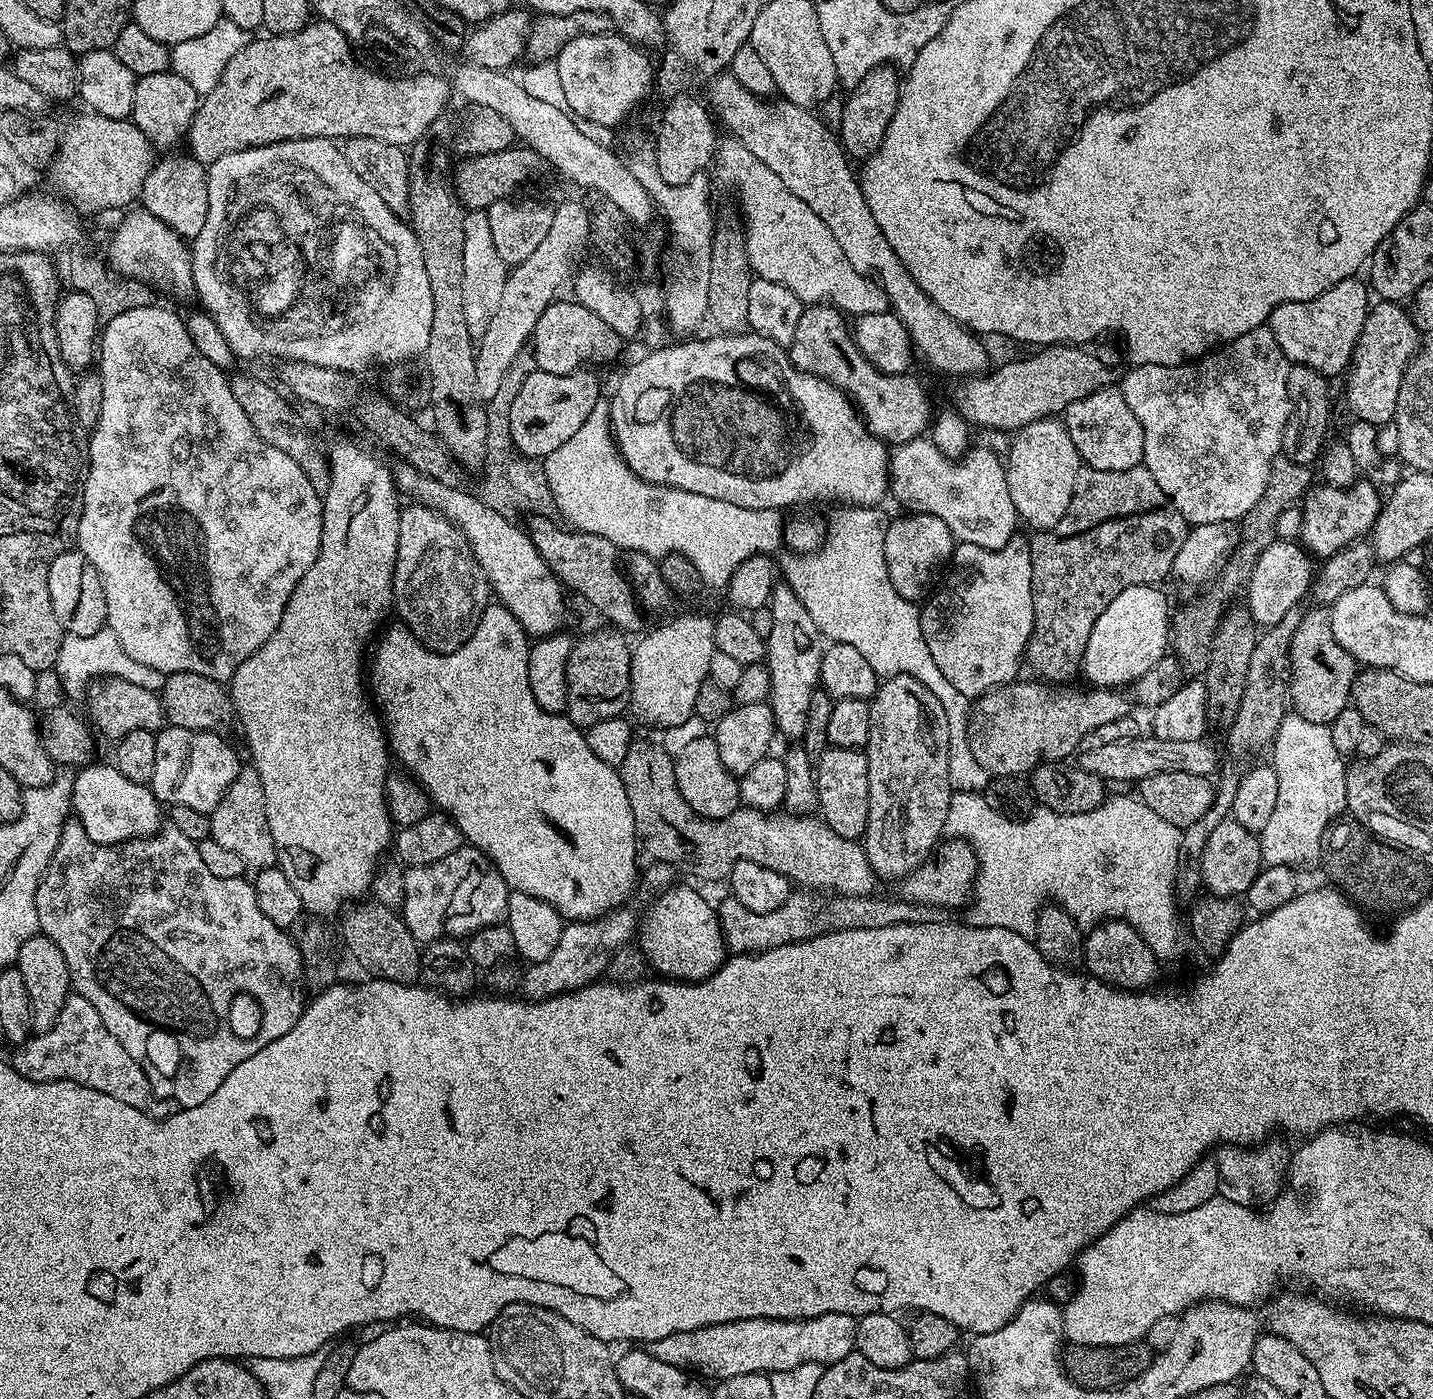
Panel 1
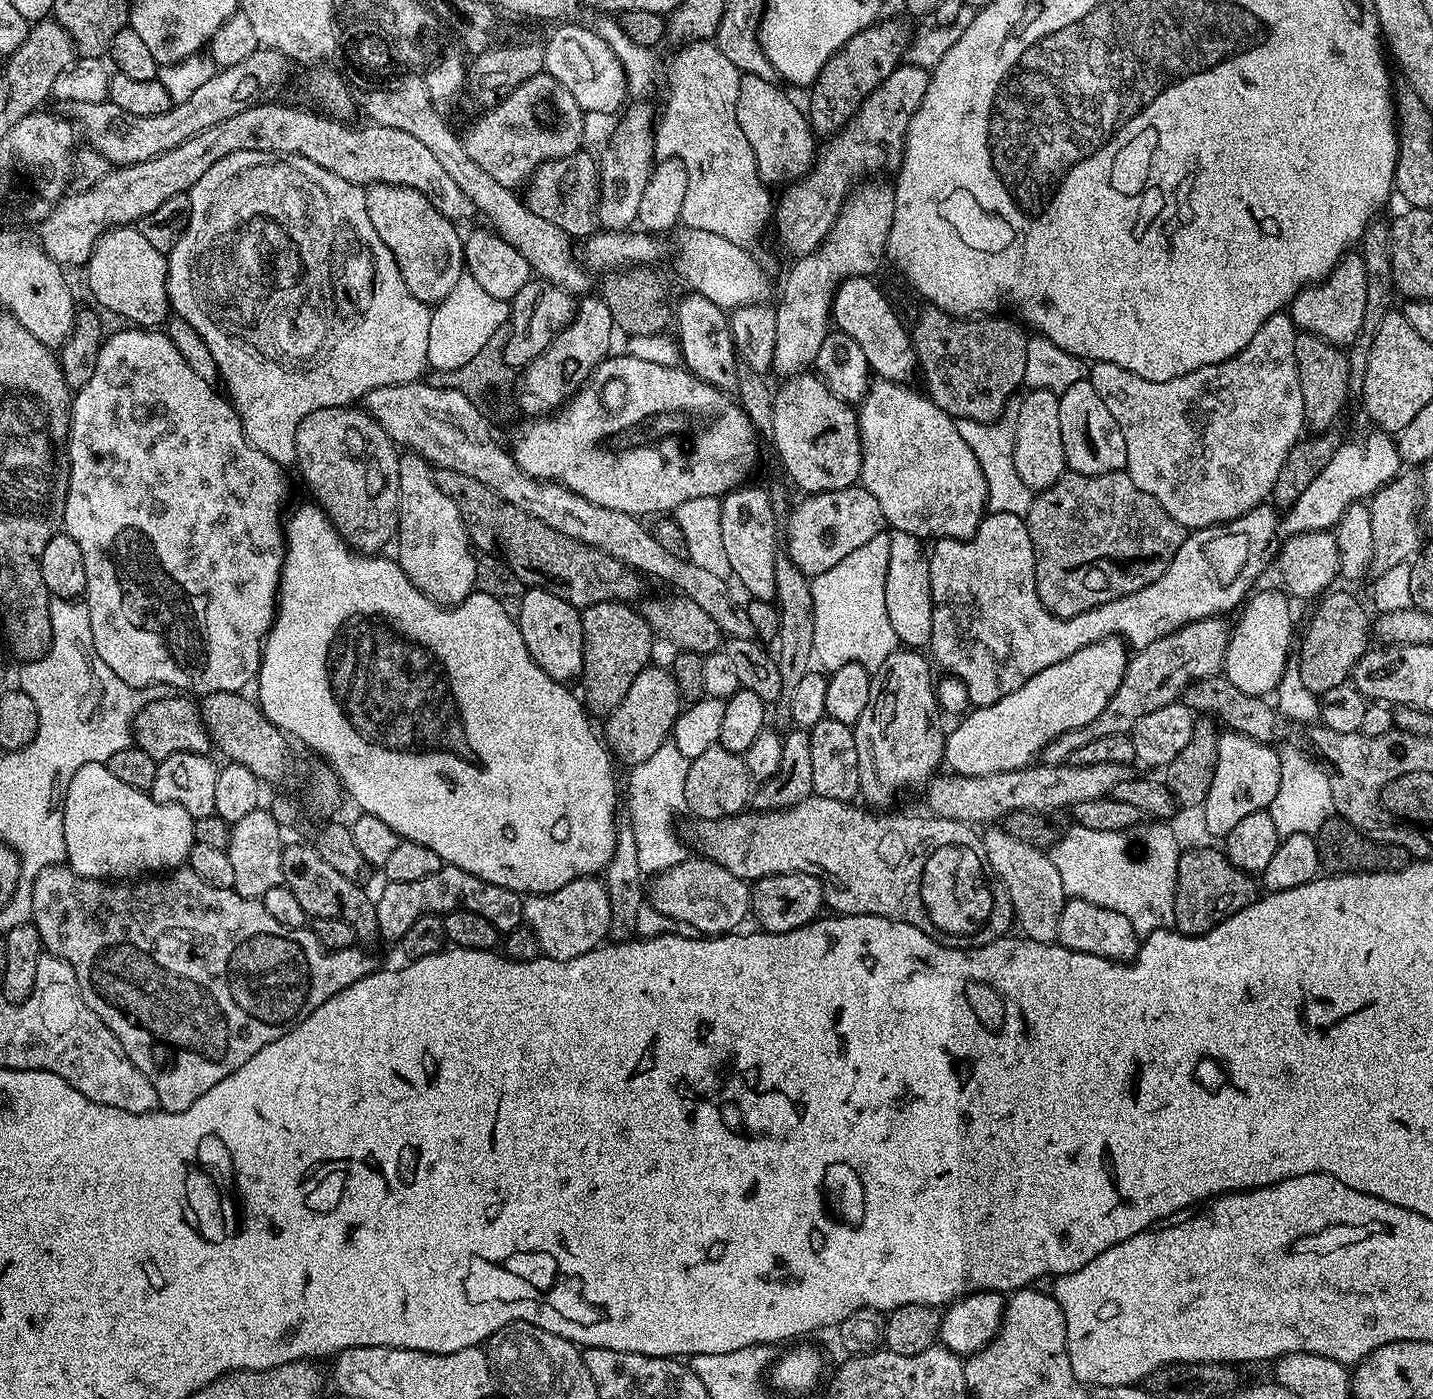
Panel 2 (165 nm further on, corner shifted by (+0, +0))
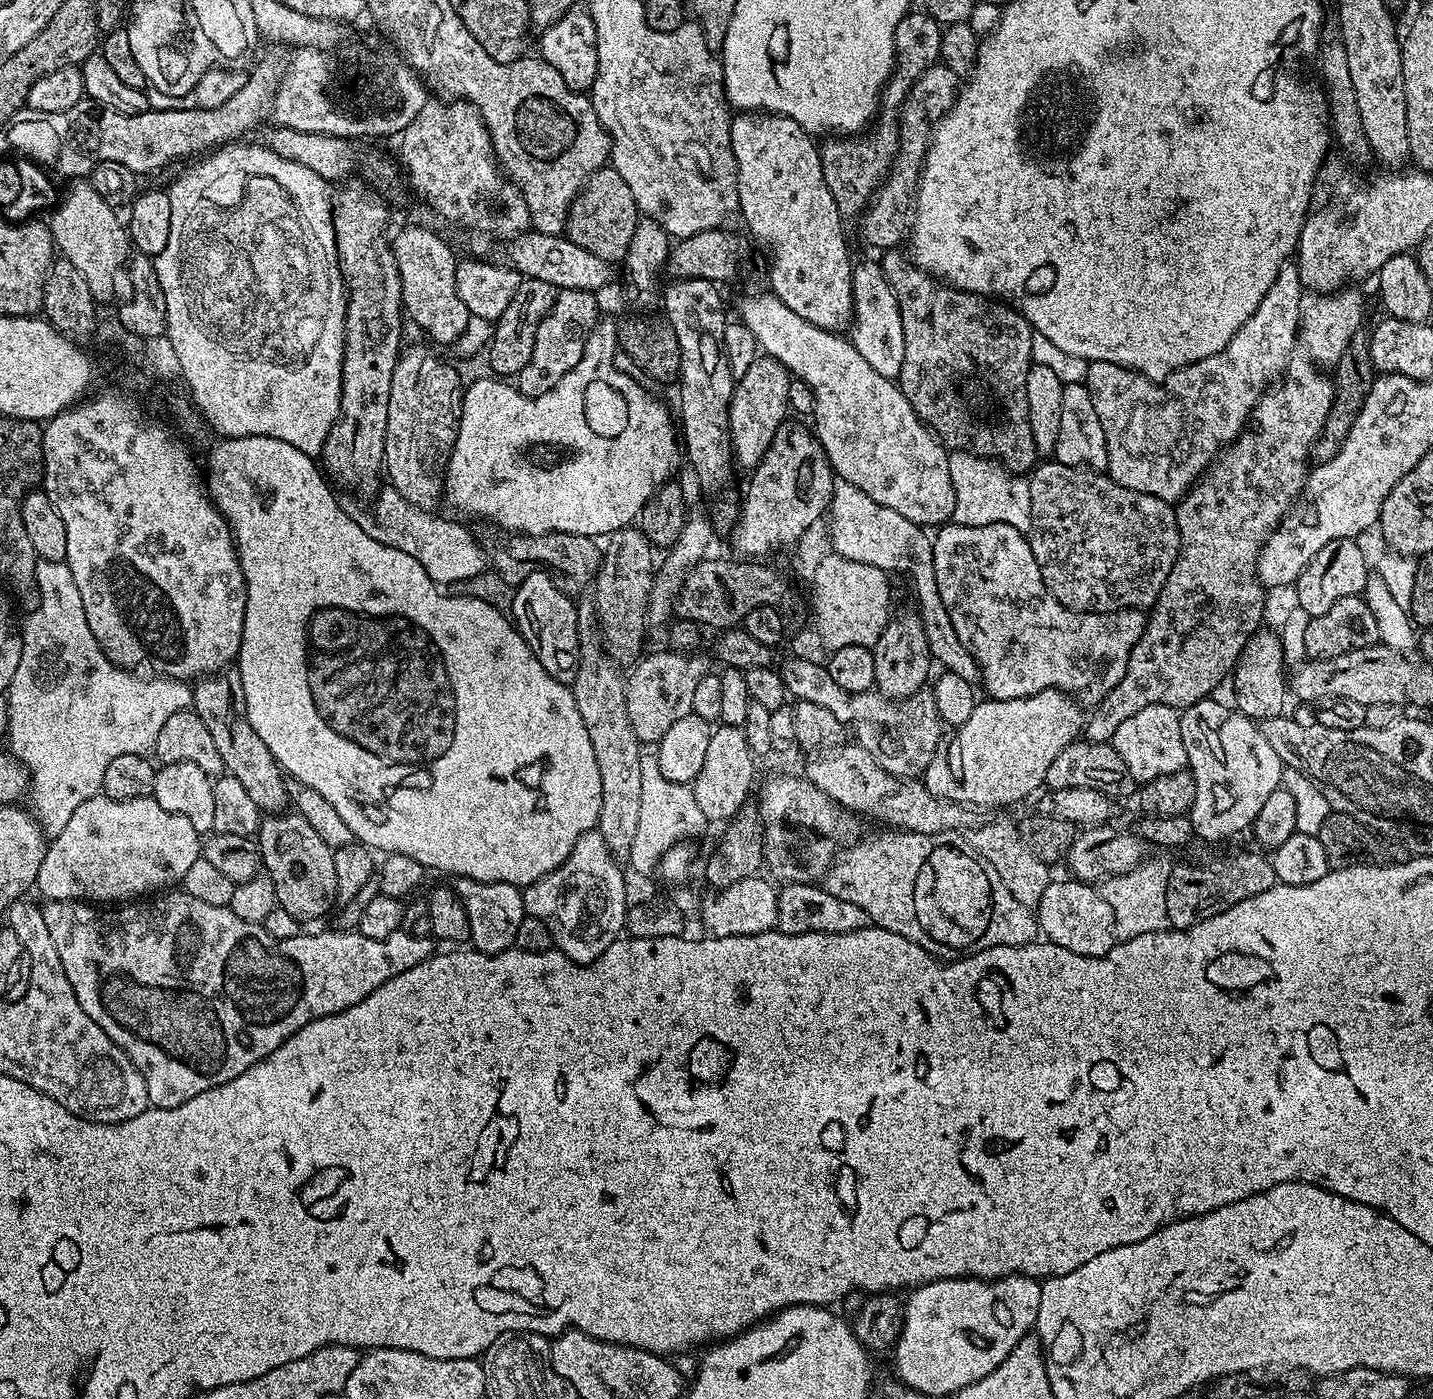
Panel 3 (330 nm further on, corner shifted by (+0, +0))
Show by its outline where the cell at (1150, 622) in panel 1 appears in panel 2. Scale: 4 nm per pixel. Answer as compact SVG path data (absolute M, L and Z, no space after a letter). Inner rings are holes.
M1111 636L1078 650L1070 658L1054 666L1046 666L1046 670L1034 674L1034 678L1030 678L1021 688L1014 690L1014 694L1006 694L1006 698L985 708L973 707L972 713L953 732L951 729L947 733L943 763L949 764L952 767L949 769L957 776L989 776L1028 767L1043 753L1047 744L1057 740L1063 732L1078 730L1094 722L1094 718L1098 718L1098 714L1106 710L1106 702L1114 698L1118 686L1124 680L1129 659L1128 645L1121 637Z

